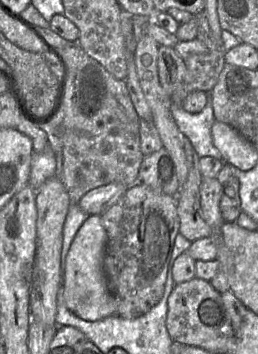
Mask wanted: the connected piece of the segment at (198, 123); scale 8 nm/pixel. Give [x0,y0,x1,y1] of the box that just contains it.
[171,92,222,160]

